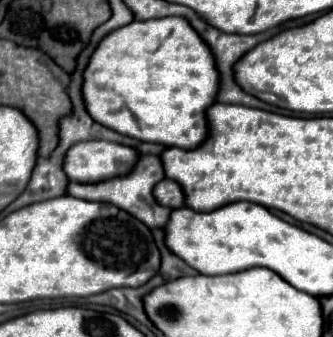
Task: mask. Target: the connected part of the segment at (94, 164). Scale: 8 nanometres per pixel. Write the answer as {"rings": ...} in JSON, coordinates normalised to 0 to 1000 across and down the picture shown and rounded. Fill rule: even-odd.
{"rings":[[[252,415],[204,439],[186,499],[210,534],[282,546],[390,510],[408,469],[414,451],[402,439],[324,415]]]}

